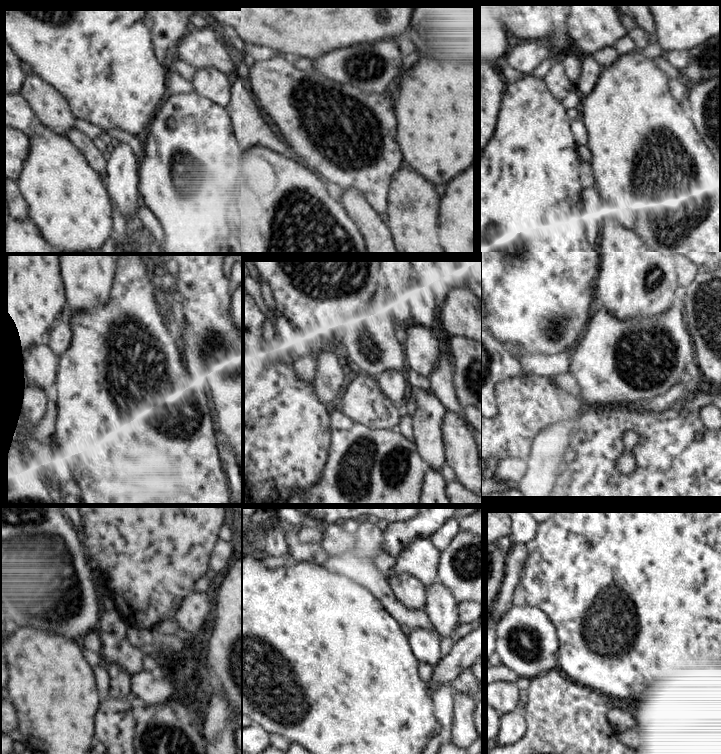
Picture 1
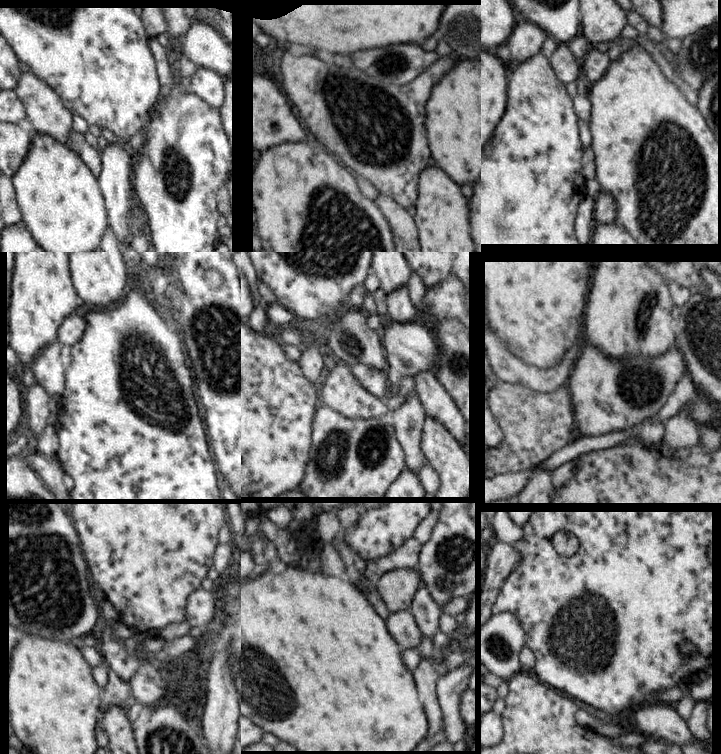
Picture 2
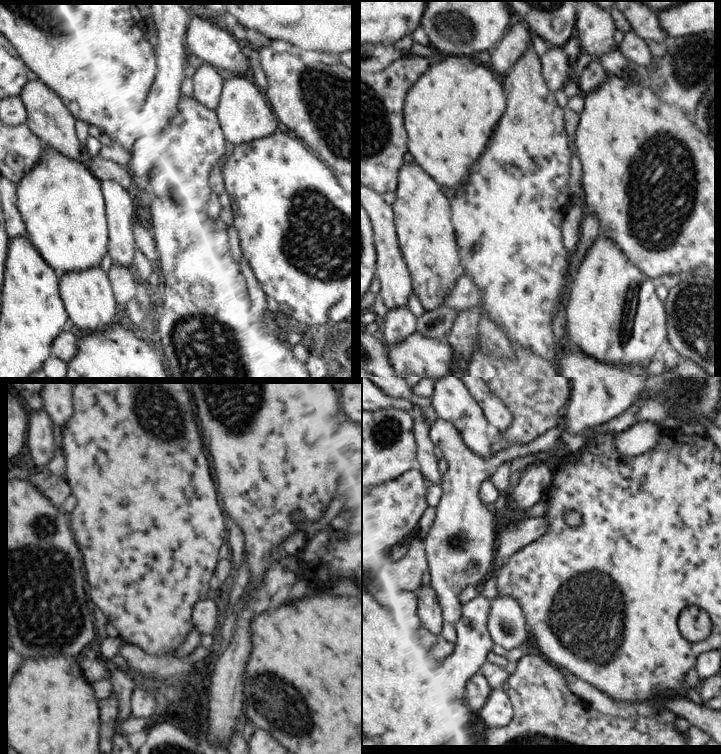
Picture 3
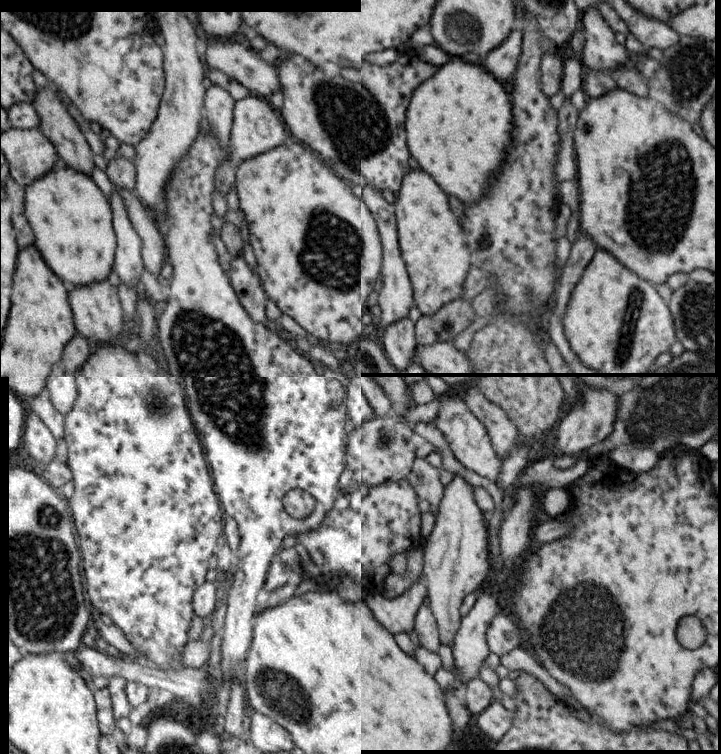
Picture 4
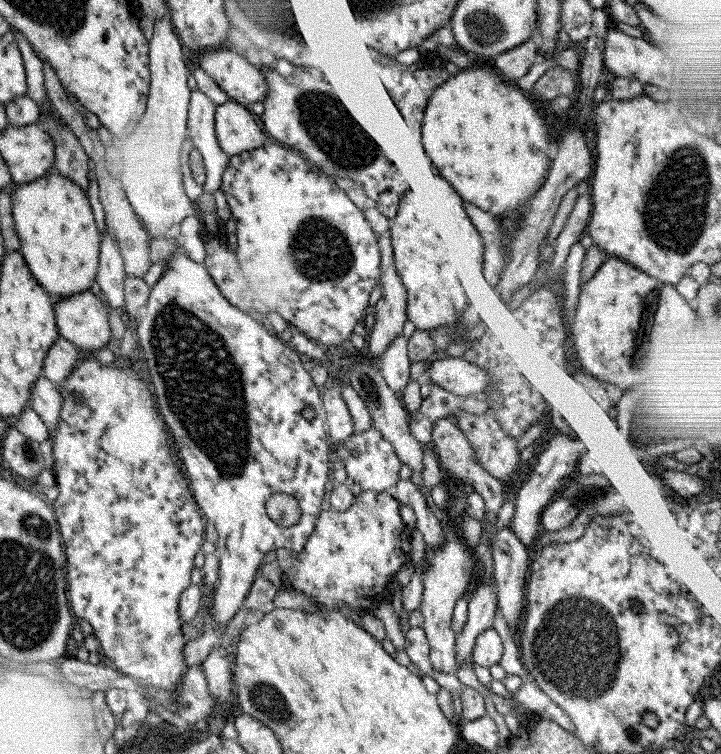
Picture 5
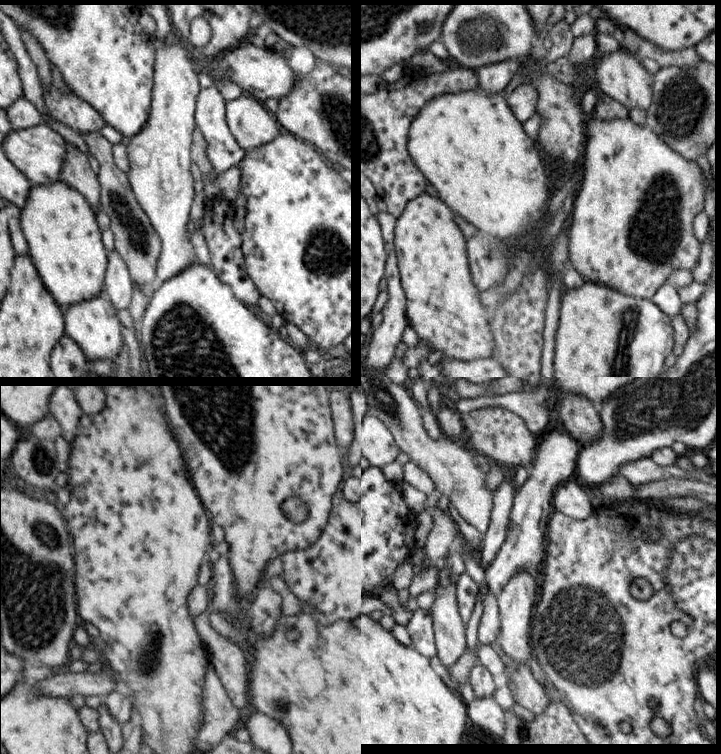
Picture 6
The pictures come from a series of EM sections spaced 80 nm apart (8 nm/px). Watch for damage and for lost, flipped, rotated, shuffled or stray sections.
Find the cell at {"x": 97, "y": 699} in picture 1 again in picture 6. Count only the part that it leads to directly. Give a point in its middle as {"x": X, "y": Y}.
{"x": 44, "y": 735}

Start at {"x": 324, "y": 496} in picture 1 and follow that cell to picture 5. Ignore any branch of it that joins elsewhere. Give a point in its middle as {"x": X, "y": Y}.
{"x": 370, "y": 462}

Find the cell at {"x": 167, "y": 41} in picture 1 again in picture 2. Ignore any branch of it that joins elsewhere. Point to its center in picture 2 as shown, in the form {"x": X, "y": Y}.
{"x": 156, "y": 22}

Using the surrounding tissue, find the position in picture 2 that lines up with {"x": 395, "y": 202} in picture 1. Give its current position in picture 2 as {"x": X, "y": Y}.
{"x": 422, "y": 196}

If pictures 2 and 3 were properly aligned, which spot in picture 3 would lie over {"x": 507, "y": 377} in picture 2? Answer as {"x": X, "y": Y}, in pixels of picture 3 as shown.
{"x": 494, "y": 363}

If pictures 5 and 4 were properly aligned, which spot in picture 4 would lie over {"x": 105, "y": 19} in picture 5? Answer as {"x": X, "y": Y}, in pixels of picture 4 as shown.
{"x": 113, "y": 26}

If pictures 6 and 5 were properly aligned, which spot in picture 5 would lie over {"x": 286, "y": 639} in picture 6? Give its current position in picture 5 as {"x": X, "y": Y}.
{"x": 277, "y": 637}

